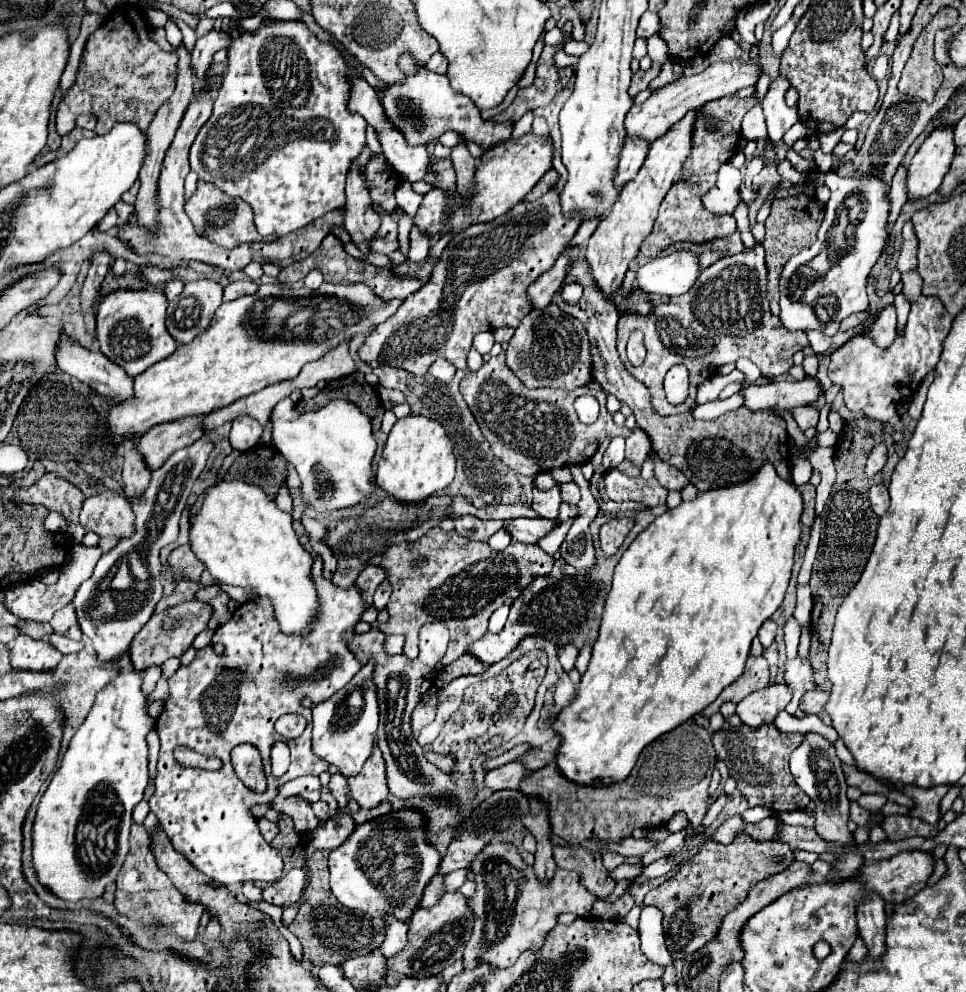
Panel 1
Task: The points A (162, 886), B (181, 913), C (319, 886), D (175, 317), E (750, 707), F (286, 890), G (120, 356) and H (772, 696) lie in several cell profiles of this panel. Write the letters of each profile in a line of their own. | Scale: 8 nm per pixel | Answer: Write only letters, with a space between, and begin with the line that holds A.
A B
C
D
E H
F
G

